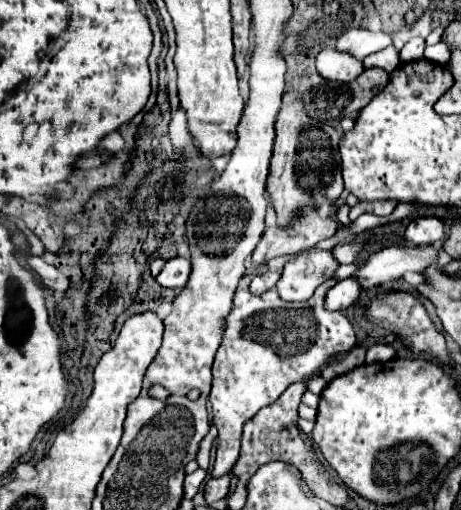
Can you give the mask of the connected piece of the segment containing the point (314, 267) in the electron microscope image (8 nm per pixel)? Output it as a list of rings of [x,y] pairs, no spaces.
[[[310,250],[284,266],[276,292],[284,302],[304,302],[338,268],[332,252]]]

